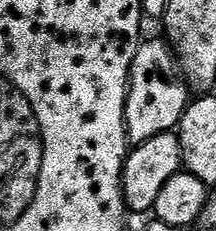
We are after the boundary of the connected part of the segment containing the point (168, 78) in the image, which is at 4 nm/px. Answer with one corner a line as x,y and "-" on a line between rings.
166,38
140,42
137,57
131,66
131,87
127,91
125,119
128,140
138,145
149,141
149,137
175,131
192,99
183,69

